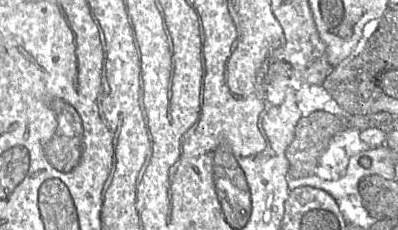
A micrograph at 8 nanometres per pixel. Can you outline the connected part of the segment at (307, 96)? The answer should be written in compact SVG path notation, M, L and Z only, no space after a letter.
M302 82L296 95L296 101L302 116L308 116L315 111L327 111L336 116L351 115L337 104L322 85Z

